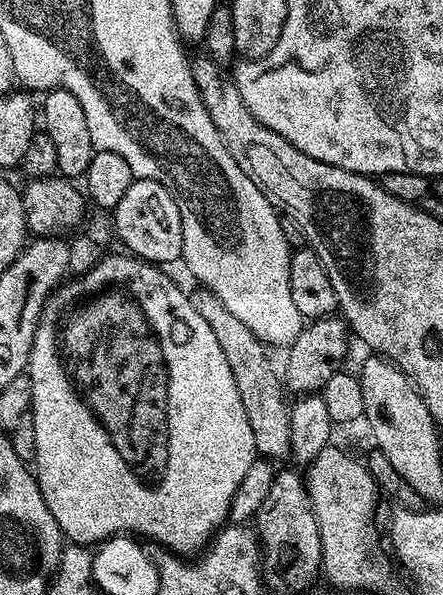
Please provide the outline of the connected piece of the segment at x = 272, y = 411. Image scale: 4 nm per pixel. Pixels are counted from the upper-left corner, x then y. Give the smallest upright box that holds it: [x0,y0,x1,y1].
[190,288,290,452]

